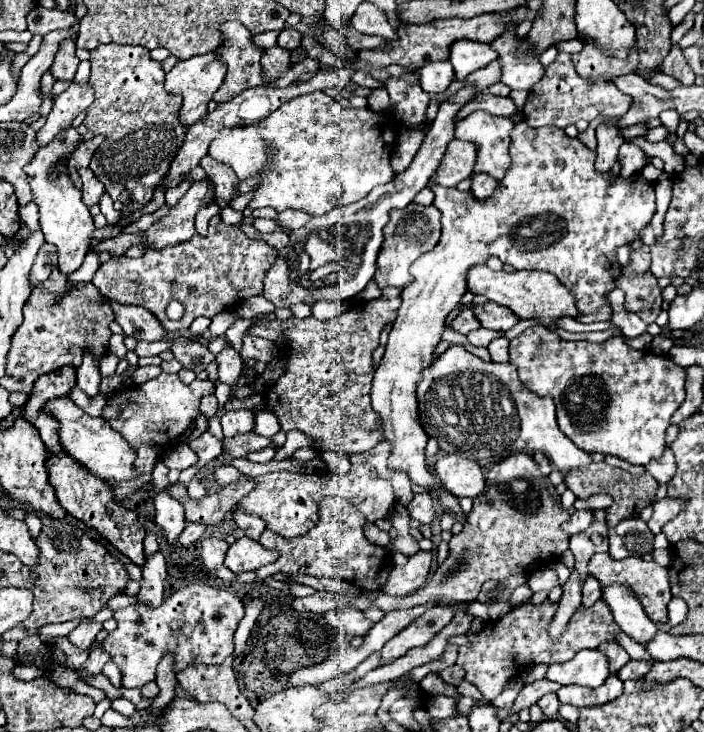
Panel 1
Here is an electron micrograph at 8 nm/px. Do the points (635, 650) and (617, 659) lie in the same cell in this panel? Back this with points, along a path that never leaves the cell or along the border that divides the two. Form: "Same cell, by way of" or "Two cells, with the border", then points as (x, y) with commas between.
Two cells, with the border (617, 642), (626, 650), (626, 653), (630, 655), (631, 660)

